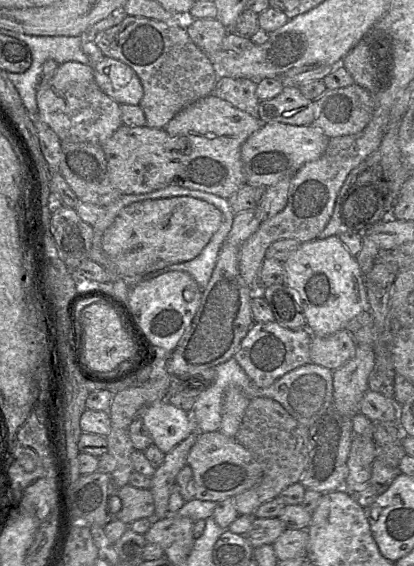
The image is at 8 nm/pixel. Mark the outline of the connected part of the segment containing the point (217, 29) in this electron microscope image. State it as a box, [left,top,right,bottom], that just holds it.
[186,19,229,55]

